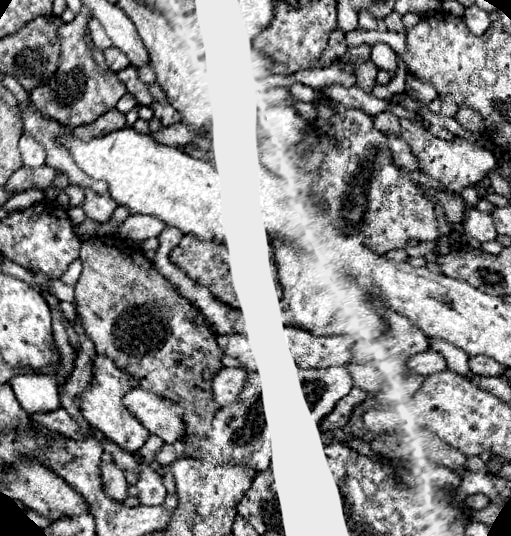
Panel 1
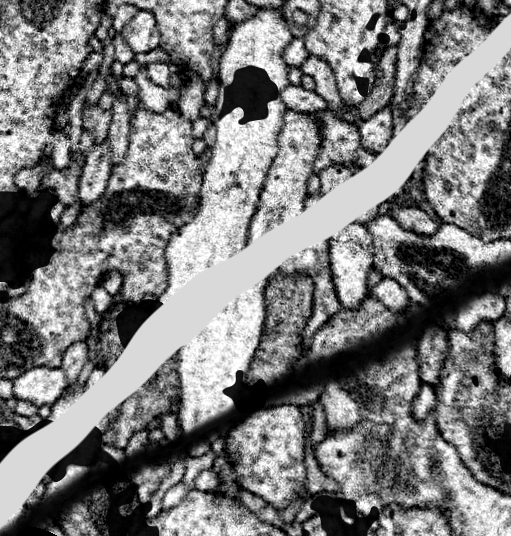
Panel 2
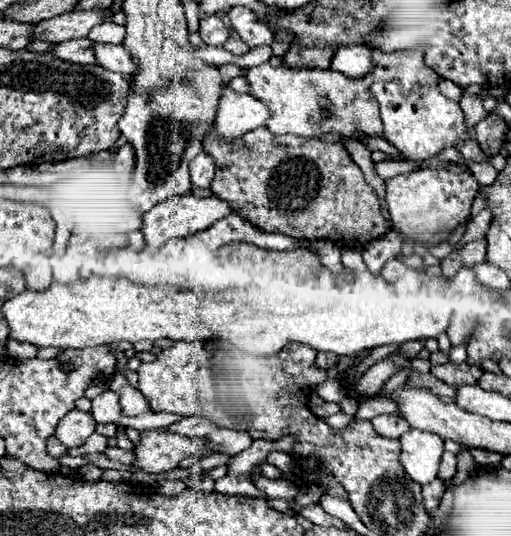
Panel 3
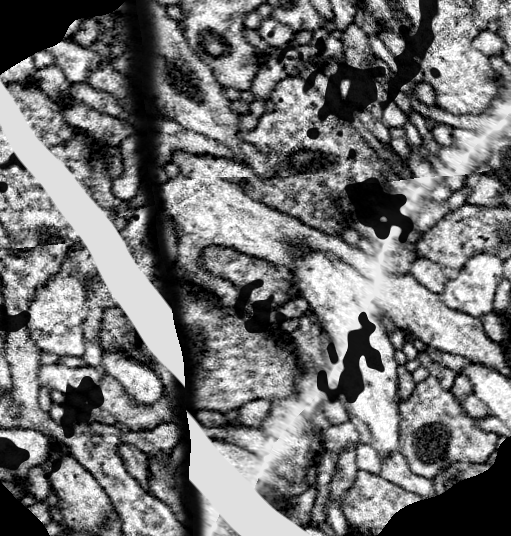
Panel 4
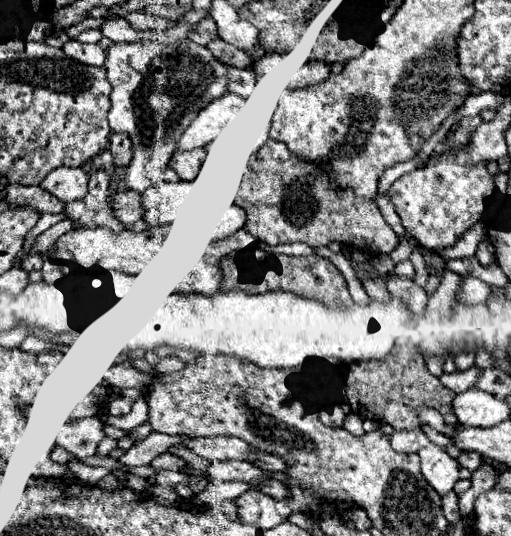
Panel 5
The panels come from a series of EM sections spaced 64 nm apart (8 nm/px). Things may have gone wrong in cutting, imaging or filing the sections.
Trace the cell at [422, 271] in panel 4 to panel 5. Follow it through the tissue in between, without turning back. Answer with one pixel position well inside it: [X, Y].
[406, 442]

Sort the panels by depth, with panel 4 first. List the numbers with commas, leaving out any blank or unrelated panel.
4, 1, 3, 2, 5

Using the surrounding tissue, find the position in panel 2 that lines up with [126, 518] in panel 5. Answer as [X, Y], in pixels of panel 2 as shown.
[54, 55]

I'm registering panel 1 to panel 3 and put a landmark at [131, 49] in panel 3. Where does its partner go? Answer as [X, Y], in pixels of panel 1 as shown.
[227, 524]

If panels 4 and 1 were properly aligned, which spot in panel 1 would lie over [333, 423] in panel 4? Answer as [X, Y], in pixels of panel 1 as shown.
[62, 195]

